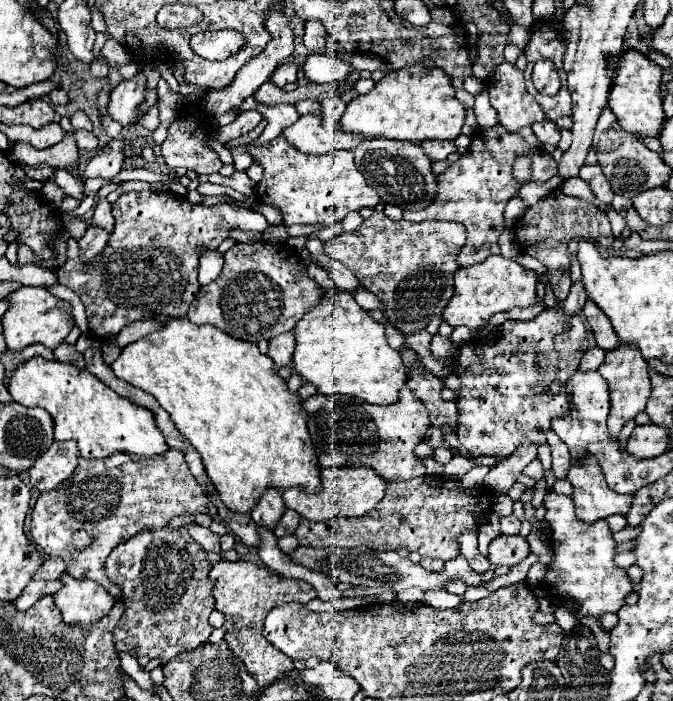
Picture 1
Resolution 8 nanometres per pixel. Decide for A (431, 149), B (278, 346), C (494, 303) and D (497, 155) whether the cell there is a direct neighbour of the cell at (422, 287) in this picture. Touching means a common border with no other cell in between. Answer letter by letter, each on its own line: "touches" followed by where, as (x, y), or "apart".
A: apart
B: apart
C: touches (451, 292)
D: touches (447, 220)

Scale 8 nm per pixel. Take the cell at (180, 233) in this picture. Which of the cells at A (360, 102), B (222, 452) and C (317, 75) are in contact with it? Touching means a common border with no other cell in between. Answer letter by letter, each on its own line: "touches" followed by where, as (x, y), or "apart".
A: apart
B: touches (176, 316)
C: apart

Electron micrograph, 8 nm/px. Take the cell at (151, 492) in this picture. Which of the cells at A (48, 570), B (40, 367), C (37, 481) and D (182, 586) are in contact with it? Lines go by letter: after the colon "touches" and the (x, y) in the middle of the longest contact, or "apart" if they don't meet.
A: touches (59, 559)
B: touches (123, 451)
C: touches (63, 481)
D: touches (147, 529)

